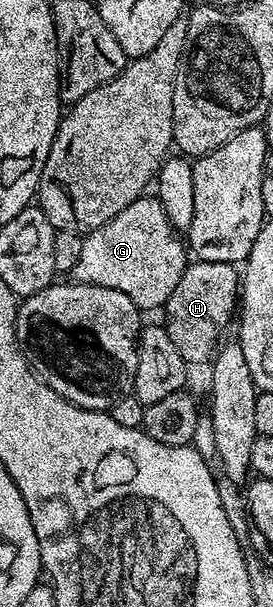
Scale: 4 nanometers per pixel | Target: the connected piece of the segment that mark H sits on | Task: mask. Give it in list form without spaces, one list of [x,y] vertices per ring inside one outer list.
[[[197,259],[186,266],[183,277],[179,277],[179,285],[175,285],[175,293],[171,293],[163,308],[165,331],[171,341],[175,341],[175,349],[179,349],[186,364],[208,364],[216,356],[226,338],[229,322],[232,319],[234,322],[240,285],[241,275],[234,264]]]

